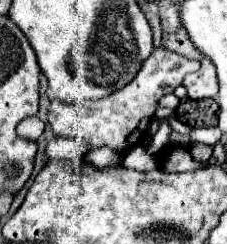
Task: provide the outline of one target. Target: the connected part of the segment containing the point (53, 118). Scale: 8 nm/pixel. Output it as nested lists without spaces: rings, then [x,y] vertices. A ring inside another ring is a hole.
[[[163,47],[153,49],[151,57],[147,57],[141,65],[141,71],[135,75],[135,79],[125,85],[125,89],[119,89],[117,93],[111,93],[109,97],[93,99],[93,101],[81,101],[81,103],[61,103],[51,101],[47,119],[51,123],[51,129],[59,137],[71,137],[71,139],[87,139],[91,149],[95,147],[111,147],[113,151],[129,151],[139,137],[147,131],[157,101],[173,93],[175,87],[181,85],[183,77],[199,69],[199,61],[187,59],[179,53],[167,51]]]

